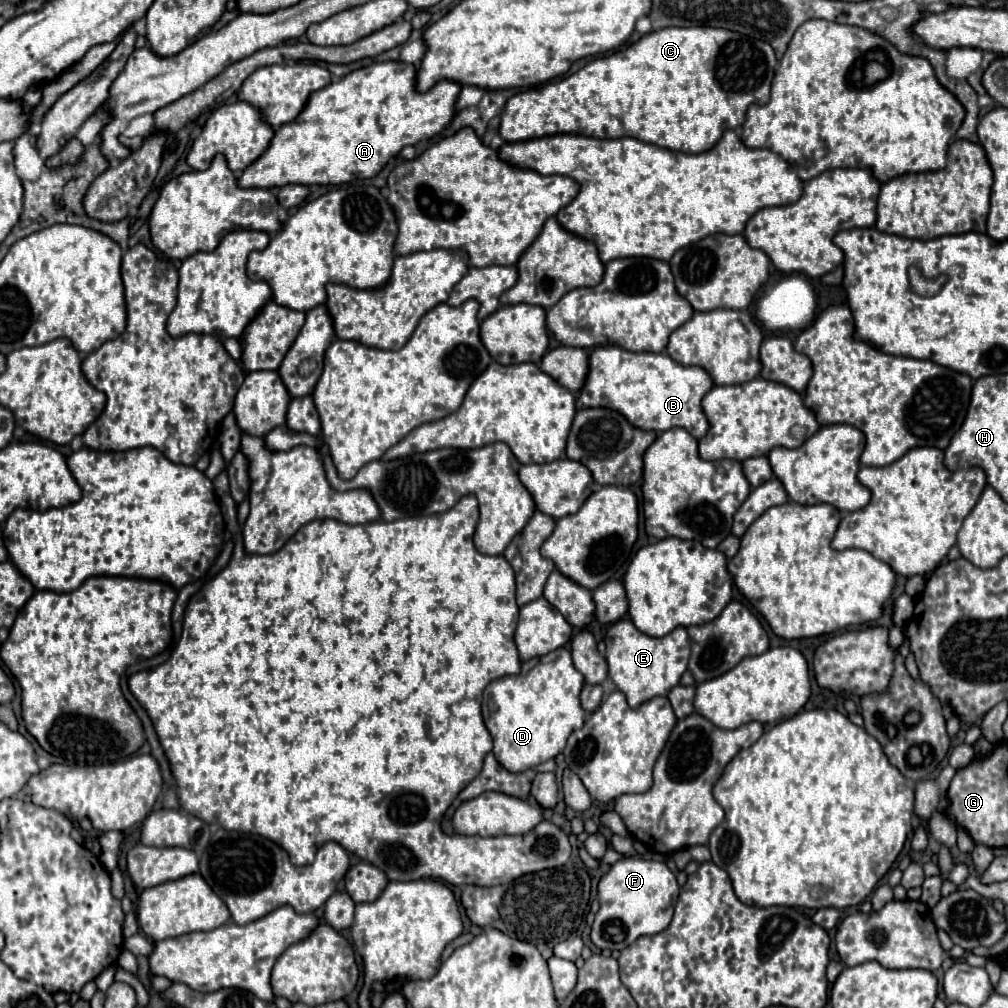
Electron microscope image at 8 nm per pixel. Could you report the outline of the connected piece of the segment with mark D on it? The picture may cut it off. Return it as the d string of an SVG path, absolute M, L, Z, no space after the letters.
M568 648L522 662L520 674L490 682L484 690L482 716L494 740L496 760L510 772L524 772L556 758L564 750L568 736L586 720L580 706L582 686L584 676L574 668Z

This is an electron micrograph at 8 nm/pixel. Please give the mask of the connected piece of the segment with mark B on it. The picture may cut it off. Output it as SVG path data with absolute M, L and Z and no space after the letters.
M598 346L590 354L590 372L586 378L584 388L580 390L576 398L576 406L608 406L620 414L624 414L632 426L642 428L642 430L654 430L654 432L664 432L670 428L684 428L688 430L694 438L702 438L710 424L708 418L702 410L702 398L704 394L714 386L714 380L702 366L682 366L676 360L672 360L666 352L654 354L654 352L630 352L620 346Z

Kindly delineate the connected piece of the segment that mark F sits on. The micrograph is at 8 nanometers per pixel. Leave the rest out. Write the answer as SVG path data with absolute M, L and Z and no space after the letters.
M622 858L608 874L602 876L598 884L600 910L594 918L590 938L598 948L624 950L636 938L662 932L674 914L680 888L676 876L664 862L644 860L644 858Z

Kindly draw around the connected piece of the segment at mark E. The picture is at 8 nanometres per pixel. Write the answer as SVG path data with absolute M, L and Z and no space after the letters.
M622 618L612 624L604 636L606 642L606 662L610 668L610 678L618 690L622 690L632 708L654 696L666 696L686 672L688 656L690 656L690 640L686 628L676 628L662 638L652 638L640 630L636 630L634 622Z

